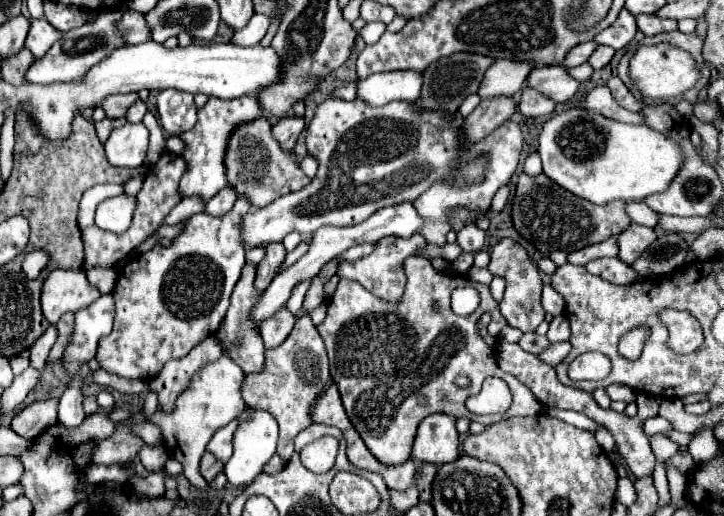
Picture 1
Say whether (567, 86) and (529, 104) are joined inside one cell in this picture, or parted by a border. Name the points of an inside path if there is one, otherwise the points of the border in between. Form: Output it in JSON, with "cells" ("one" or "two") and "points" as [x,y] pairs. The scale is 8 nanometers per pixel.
{"cells":"two","points":[[528,85],[532,89],[539,90],[540,93],[546,94],[548,97],[551,97],[552,101],[555,101],[557,103]]}

